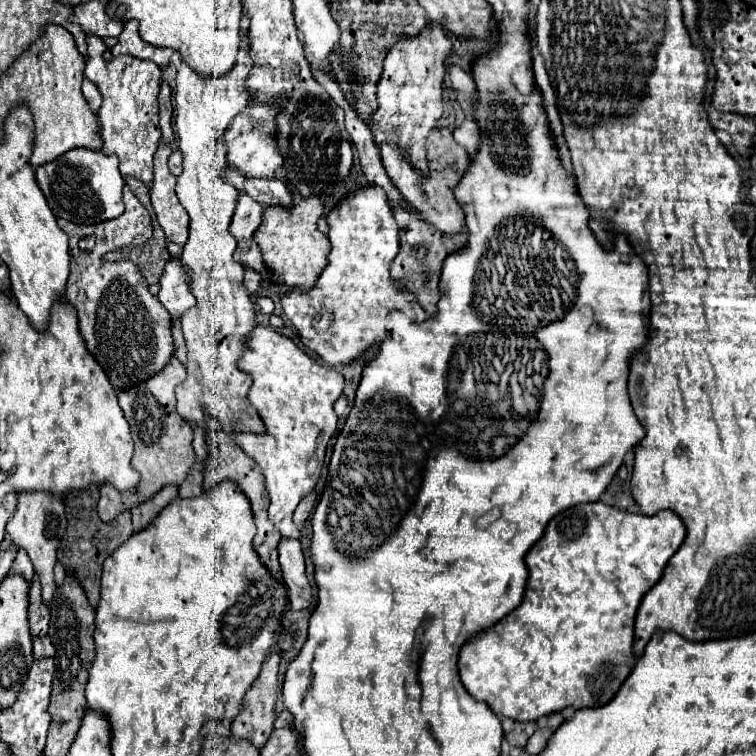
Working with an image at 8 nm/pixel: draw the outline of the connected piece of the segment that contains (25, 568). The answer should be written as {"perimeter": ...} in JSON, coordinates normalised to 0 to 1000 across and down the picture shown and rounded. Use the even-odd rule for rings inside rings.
{"perimeter":[[[22,729],[20,739],[17,739],[17,747],[15,747],[15,758],[28,761],[36,771],[44,769],[44,747],[41,747],[41,742],[38,742],[38,737],[33,731]]]}

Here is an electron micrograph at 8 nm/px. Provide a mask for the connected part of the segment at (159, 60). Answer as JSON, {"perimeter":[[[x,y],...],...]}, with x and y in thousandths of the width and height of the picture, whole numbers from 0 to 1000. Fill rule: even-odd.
{"perimeter":[[[181,28],[165,30],[165,36],[155,52],[157,52],[157,57],[139,67],[139,78],[152,78],[157,73],[173,73],[181,78],[200,78],[210,89],[216,89],[224,83],[224,78],[229,73],[226,65],[210,65],[210,62],[194,60],[181,44]]]}

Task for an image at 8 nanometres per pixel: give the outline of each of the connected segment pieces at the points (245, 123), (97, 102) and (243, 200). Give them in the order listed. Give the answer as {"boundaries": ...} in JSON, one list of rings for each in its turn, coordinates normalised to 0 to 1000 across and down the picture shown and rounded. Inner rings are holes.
{"boundaries":[[[[351,139],[343,144],[327,144],[311,155],[306,171],[298,176],[298,194],[300,194],[300,218],[303,224],[319,229],[321,234],[348,234],[364,237],[364,226],[374,218],[374,210],[364,202],[364,187],[358,187],[358,149],[364,144],[353,144]]],[[[112,104],[112,107],[110,107],[110,126],[112,126],[112,131],[115,131],[118,142],[128,149],[128,147],[131,147],[131,142],[134,142],[134,134],[136,134],[131,115],[126,115],[118,104]]],[[[324,255],[316,258],[316,271],[311,276],[311,284],[306,290],[306,311],[311,316],[332,316],[340,306],[340,300],[345,298],[345,284],[348,284],[348,274],[335,266],[332,261],[327,261]]]]}

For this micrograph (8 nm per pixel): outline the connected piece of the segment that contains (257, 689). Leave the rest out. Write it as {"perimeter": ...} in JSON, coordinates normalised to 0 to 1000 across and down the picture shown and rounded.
{"perimeter":[[[358,861],[348,874],[343,896],[324,917],[321,938],[308,951],[306,959],[306,970],[311,975],[327,975],[329,980],[335,980],[337,988],[348,988],[361,964],[364,930],[369,922],[366,890],[369,890],[369,864]]]}

